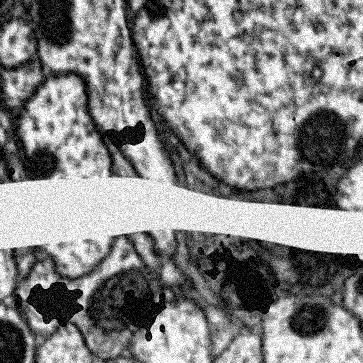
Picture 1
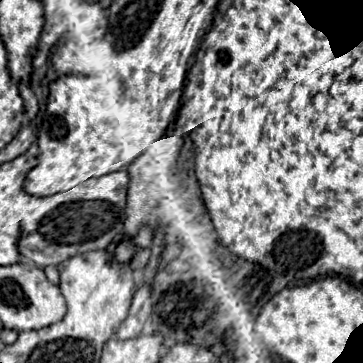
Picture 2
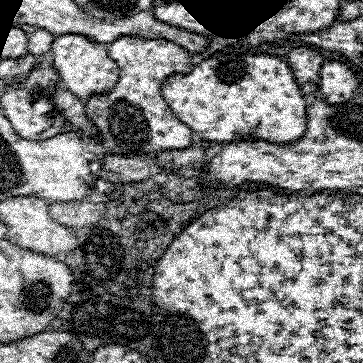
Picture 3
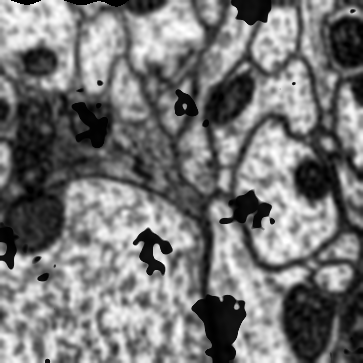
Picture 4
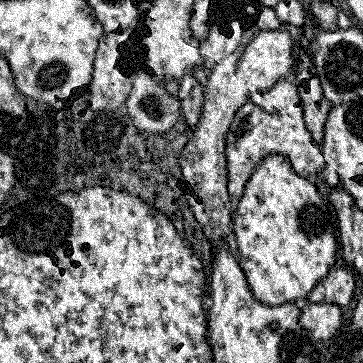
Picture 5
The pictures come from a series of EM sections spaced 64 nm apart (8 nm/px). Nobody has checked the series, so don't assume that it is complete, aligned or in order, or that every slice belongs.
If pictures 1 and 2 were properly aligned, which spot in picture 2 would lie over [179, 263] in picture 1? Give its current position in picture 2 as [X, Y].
[163, 230]

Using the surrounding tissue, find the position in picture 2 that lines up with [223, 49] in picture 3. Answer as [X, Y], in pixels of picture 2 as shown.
[38, 125]

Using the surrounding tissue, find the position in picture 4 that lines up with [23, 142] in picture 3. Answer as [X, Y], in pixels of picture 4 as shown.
[189, 0]

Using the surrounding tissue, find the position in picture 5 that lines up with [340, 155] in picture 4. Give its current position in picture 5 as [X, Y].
[344, 200]

